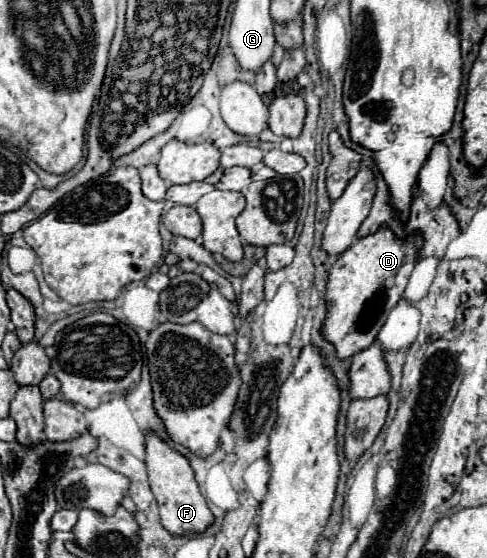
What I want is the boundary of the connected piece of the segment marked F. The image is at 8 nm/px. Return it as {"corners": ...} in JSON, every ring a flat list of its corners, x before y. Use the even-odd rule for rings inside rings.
{"corners":[[147,434,145,438,147,446,147,472,149,472,149,484,155,494,155,500,159,504,161,524,171,536,191,536,191,534,203,534,213,524,213,514,205,502,205,498,199,492,199,486,195,482,193,468,189,466,187,458,181,456,177,450,169,448,159,436]]}

